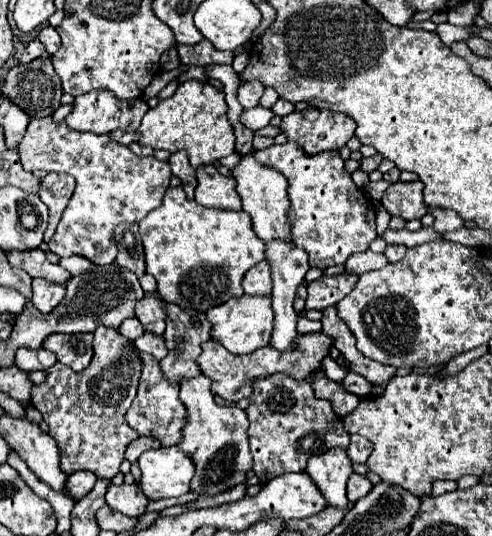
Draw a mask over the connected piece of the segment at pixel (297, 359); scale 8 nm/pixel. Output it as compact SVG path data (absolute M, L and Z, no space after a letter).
M317 331L317 333L297 335L293 345L295 347L291 351L277 351L271 345L267 345L249 355L233 355L223 345L219 345L215 339L209 339L207 343L203 343L203 353L199 355L197 365L201 373L213 381L211 385L213 395L219 395L225 401L239 401L251 395L251 387L255 379L263 379L273 373L285 373L295 379L309 379L313 373L321 369L321 361L329 355L333 339L325 335L323 331Z

